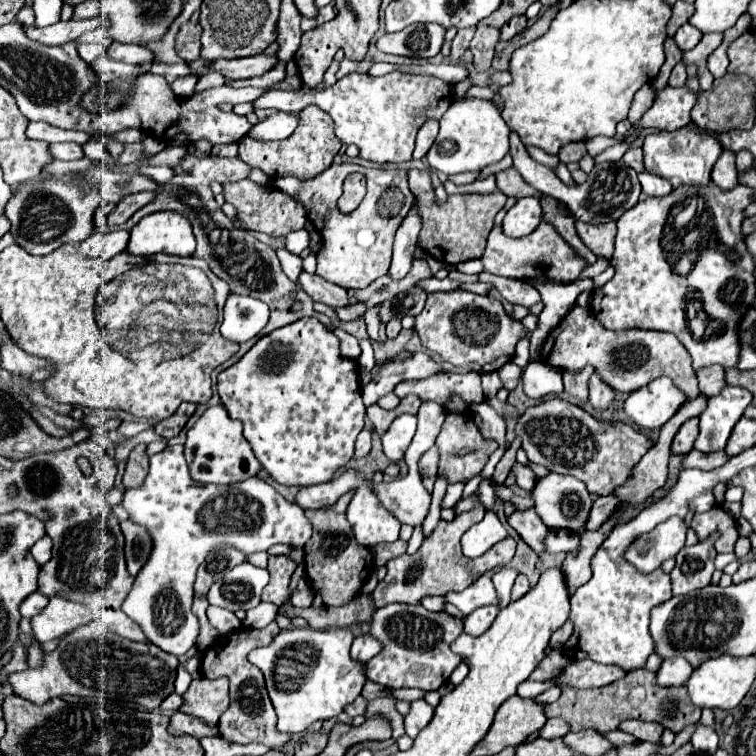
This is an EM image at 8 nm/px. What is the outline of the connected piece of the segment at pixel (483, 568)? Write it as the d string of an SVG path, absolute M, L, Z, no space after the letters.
M482 505L474 507L472 511L464 511L460 515L456 515L452 521L444 521L440 519L436 529L432 531L430 537L426 537L420 545L420 549L414 555L400 555L394 557L386 563L386 577L384 581L378 583L378 587L374 589L374 601L376 601L376 609L390 605L390 603L420 603L422 597L426 595L444 595L448 591L460 591L466 589L470 583L474 583L478 577L482 577L486 571L496 569L496 567L506 567L516 551L516 541L512 537L506 537L504 541L496 543L494 547L490 547L484 555L470 559L462 553L462 545L460 545L460 537L478 521L482 521L486 509Z

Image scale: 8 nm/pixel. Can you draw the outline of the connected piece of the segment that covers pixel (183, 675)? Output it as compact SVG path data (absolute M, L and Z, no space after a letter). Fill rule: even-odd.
M180 665L178 667L178 675L176 675L176 693L178 695L182 695L186 689L188 689L188 685L190 685L190 673L186 673L186 669Z

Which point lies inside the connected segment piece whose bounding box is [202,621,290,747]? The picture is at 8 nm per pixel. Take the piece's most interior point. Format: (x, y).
(250, 718)

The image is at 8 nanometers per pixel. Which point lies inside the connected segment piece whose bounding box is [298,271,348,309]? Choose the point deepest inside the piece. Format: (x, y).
(319, 289)

